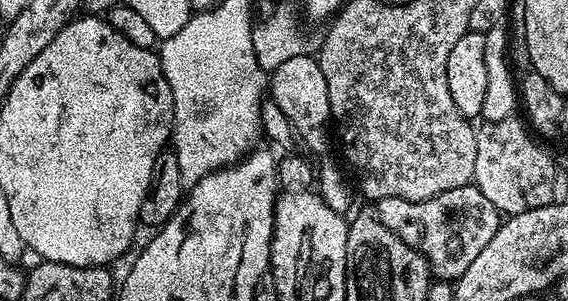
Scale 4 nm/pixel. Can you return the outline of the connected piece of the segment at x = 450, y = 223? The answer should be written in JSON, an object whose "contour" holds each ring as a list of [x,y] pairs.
{"contour":[[[474,183],[445,190],[445,194],[422,201],[421,208],[423,213],[419,221],[405,232],[406,242],[419,249],[431,267],[432,277],[443,282],[454,282],[461,274],[465,274],[465,270],[469,270],[477,254],[489,246],[501,223],[497,206],[493,206],[493,202],[489,202],[489,198],[485,198],[485,194],[481,194]]]}

